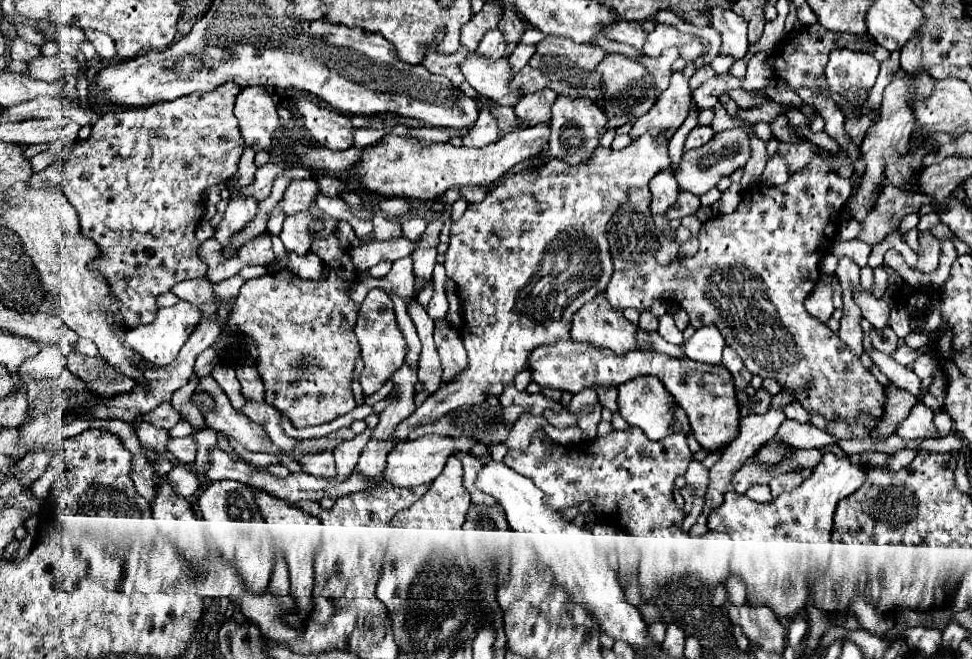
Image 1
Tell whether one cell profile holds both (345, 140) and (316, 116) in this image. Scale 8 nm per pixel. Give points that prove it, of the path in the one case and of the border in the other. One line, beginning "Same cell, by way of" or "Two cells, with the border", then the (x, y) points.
Same cell, by way of (341, 142), (326, 118)

